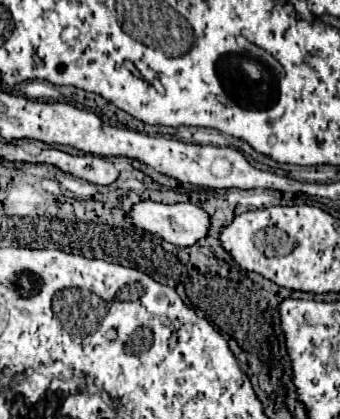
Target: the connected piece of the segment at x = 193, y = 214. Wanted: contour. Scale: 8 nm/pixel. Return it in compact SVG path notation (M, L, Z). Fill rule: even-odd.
M140 202L128 214L128 220L176 246L194 246L210 232L210 216L194 204L156 204Z

